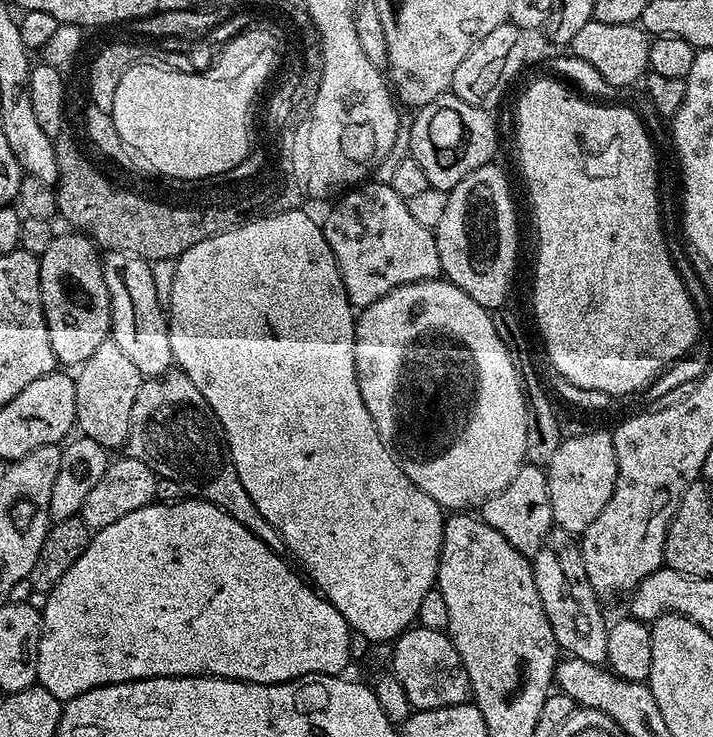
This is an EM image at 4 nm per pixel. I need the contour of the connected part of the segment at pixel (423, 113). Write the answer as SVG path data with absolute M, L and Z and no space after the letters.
M445 94L434 98L425 108L419 109L413 118L413 129L410 130L409 146L411 156L422 166L431 187L449 193L466 174L478 170L483 164L489 163L496 152L496 124L489 113L478 106L470 106L470 102L462 102L462 98Z

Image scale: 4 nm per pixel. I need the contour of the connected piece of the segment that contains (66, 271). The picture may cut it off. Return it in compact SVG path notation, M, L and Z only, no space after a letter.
M68 230L65 236L60 236L60 234L53 235L50 246L46 246L46 250L38 259L40 262L40 293L42 294L42 306L44 307L44 317L46 318L46 330L50 334L50 347L54 349L57 365L63 366L68 370L79 369L80 365L86 362L86 358L90 358L90 354L94 354L94 350L98 350L98 346L102 346L102 342L109 339L112 331L110 290L106 290L106 278L104 277L104 262L101 249L89 237L81 234L79 231Z

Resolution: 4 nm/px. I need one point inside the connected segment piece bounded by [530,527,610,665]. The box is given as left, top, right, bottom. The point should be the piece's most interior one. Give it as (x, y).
(572, 606)

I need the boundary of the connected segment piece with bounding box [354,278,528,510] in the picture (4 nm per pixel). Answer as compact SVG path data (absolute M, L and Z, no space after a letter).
M437 278L434 280L419 280L416 284L403 284L394 290L390 290L390 294L386 294L382 298L378 298L378 302L374 302L370 307L363 309L356 318L356 346L354 352L354 362L356 363L356 377L358 378L358 390L362 390L362 402L366 402L366 410L370 410L370 418L374 418L374 426L378 426L378 434L385 440L388 434L394 430L394 422L392 422L392 396L394 396L394 388L396 388L396 378L398 378L398 370L400 370L400 360L402 360L402 352L404 346L420 332L430 330L430 328L440 328L440 330L454 330L454 334L458 334L462 340L466 340L470 344L470 348L474 350L474 356L480 364L480 374L482 374L482 396L480 396L480 404L476 410L476 416L472 420L472 426L468 428L468 434L462 438L462 442L458 442L458 446L446 454L444 458L440 458L438 462L428 462L428 464L410 464L410 466L402 466L405 474L412 479L413 482L422 490L426 490L426 494L430 494L430 498L434 498L434 502L438 502L441 508L445 510L472 510L475 506L483 505L484 501L489 500L494 494L498 494L504 487L512 481L514 474L518 474L518 470L523 468L526 463L526 430L528 429L528 404L524 400L524 386L522 383L521 373L516 373L516 364L513 353L506 350L506 346L502 342L502 338L498 338L498 330L494 330L494 322L492 321L492 312L484 308L478 302L474 302L474 298L470 298L470 294L466 294L458 286L451 284L447 278Z

